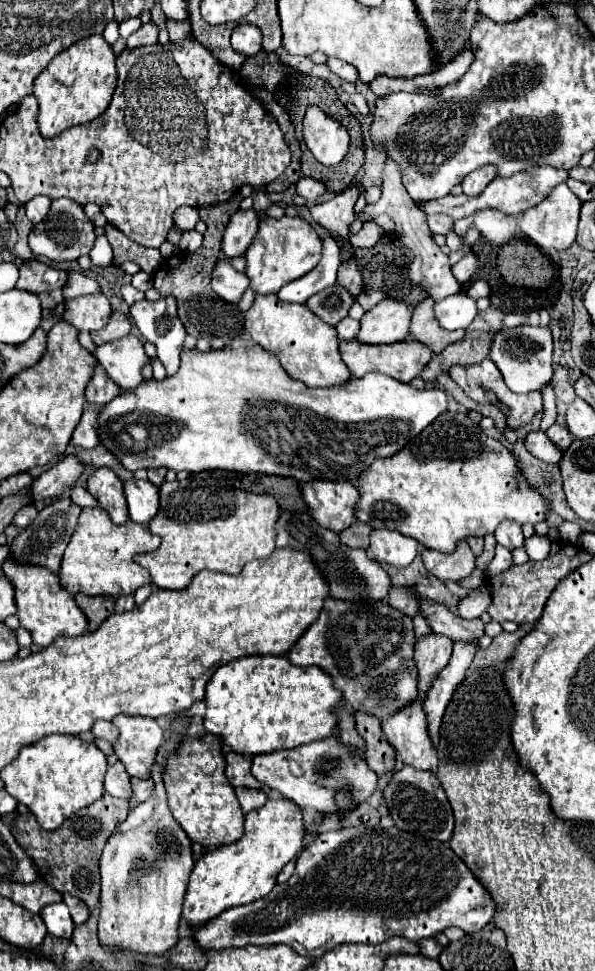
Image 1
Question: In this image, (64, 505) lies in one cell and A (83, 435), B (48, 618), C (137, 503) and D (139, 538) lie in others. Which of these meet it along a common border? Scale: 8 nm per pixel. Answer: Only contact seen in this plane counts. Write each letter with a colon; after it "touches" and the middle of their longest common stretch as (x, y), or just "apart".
A: apart
B: touches (33, 563)
C: apart
D: touches (70, 539)

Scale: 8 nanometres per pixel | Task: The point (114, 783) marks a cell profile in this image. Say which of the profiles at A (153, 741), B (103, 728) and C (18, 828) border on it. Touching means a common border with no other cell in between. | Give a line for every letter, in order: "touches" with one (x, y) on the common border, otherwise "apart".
A: touches (125, 768)
B: apart
C: touches (117, 796)

